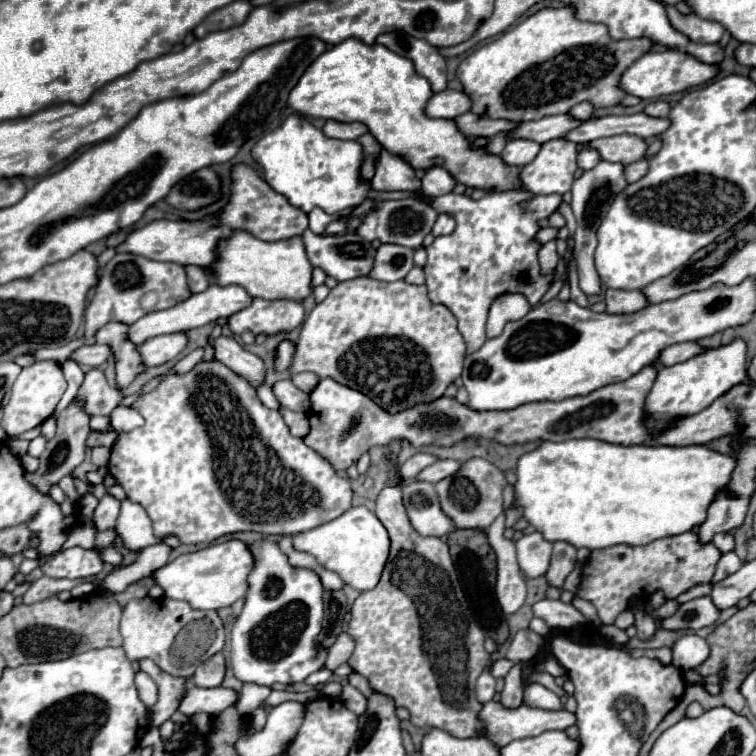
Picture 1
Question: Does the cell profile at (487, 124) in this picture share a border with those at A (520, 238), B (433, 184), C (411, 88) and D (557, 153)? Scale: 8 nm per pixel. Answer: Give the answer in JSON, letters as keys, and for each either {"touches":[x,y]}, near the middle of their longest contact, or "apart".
{"A":"apart","B":"apart","C":{"touches":[461,130]},"D":"apart"}

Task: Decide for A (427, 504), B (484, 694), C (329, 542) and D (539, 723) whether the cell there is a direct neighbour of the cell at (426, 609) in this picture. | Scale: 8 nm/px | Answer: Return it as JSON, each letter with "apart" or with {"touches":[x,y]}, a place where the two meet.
{"A":{"touches":[410,521]},"B":{"touches":[474,688]},"C":{"touches":[389,549]},"D":{"touches":[482,721]}}

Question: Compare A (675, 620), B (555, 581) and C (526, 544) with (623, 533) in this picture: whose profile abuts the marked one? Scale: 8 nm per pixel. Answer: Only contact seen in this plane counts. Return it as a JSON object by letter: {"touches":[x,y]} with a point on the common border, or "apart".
{"A":"apart","B":{"touches":[566,541]},"C":{"touches":[544,537]}}

